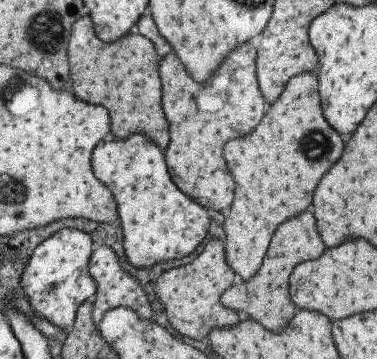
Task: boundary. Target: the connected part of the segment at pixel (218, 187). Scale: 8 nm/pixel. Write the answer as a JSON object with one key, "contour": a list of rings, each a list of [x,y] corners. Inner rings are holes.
{"contour":[[[249,44],[235,48],[204,83],[195,84],[187,74],[173,52],[158,59],[161,108],[169,124],[165,166],[169,178],[185,196],[207,210],[223,210],[233,200],[233,180],[225,168],[221,148],[227,140],[249,134],[265,114],[265,102],[255,82],[255,50]],[[197,168],[201,178],[197,178]]]}

